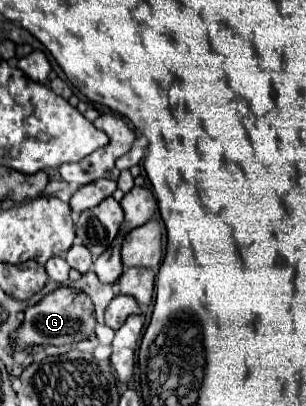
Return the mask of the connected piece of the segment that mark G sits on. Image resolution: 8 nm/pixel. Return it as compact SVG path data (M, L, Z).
M59 287L53 293L45 295L37 305L27 307L25 319L17 331L17 343L21 347L29 345L69 345L85 341L95 333L95 307L91 297L73 287Z

